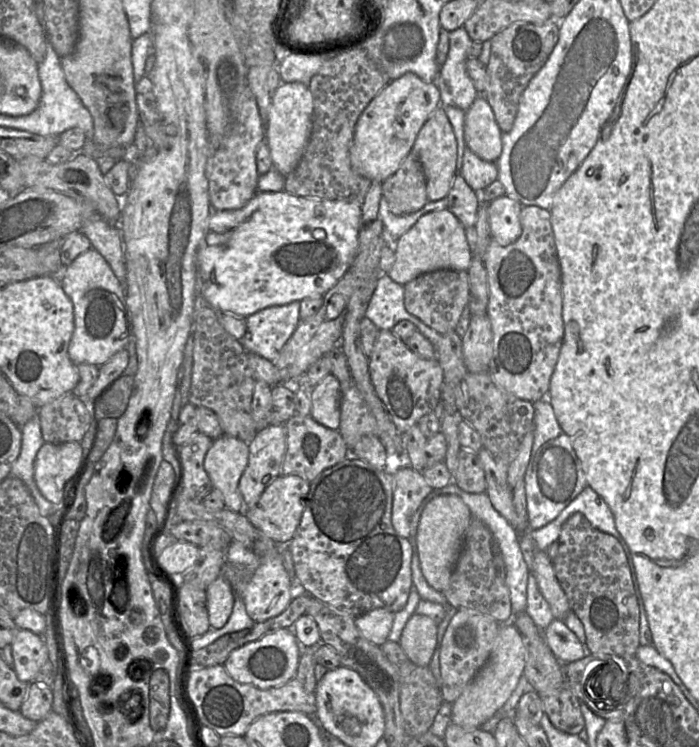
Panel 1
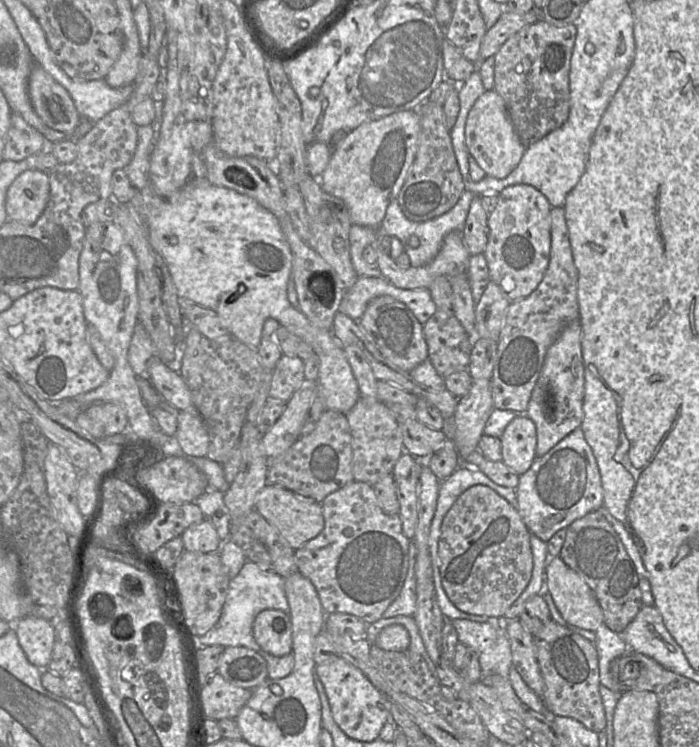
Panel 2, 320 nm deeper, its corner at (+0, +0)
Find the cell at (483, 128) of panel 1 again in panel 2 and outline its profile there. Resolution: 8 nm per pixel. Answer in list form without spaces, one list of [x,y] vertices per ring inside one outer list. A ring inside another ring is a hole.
[[[485,90],[469,111],[465,125],[465,144],[487,176],[507,177],[519,164],[526,147],[520,141],[503,98],[494,90]]]

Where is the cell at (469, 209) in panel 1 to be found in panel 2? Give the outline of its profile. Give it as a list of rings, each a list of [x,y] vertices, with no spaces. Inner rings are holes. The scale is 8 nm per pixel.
[[[475,195],[462,229],[463,241],[469,254],[483,254],[488,241],[488,213],[481,196]]]

